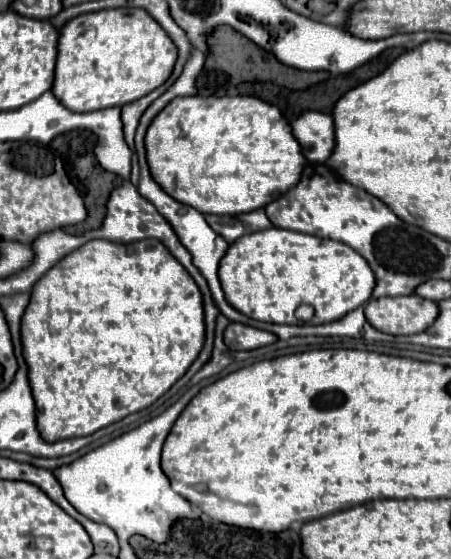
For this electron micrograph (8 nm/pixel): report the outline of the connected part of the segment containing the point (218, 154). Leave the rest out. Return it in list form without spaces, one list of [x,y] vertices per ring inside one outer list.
[[[177,97],[149,125],[147,163],[167,193],[201,213],[241,215],[281,197],[301,181],[307,159],[283,113],[257,97]]]

